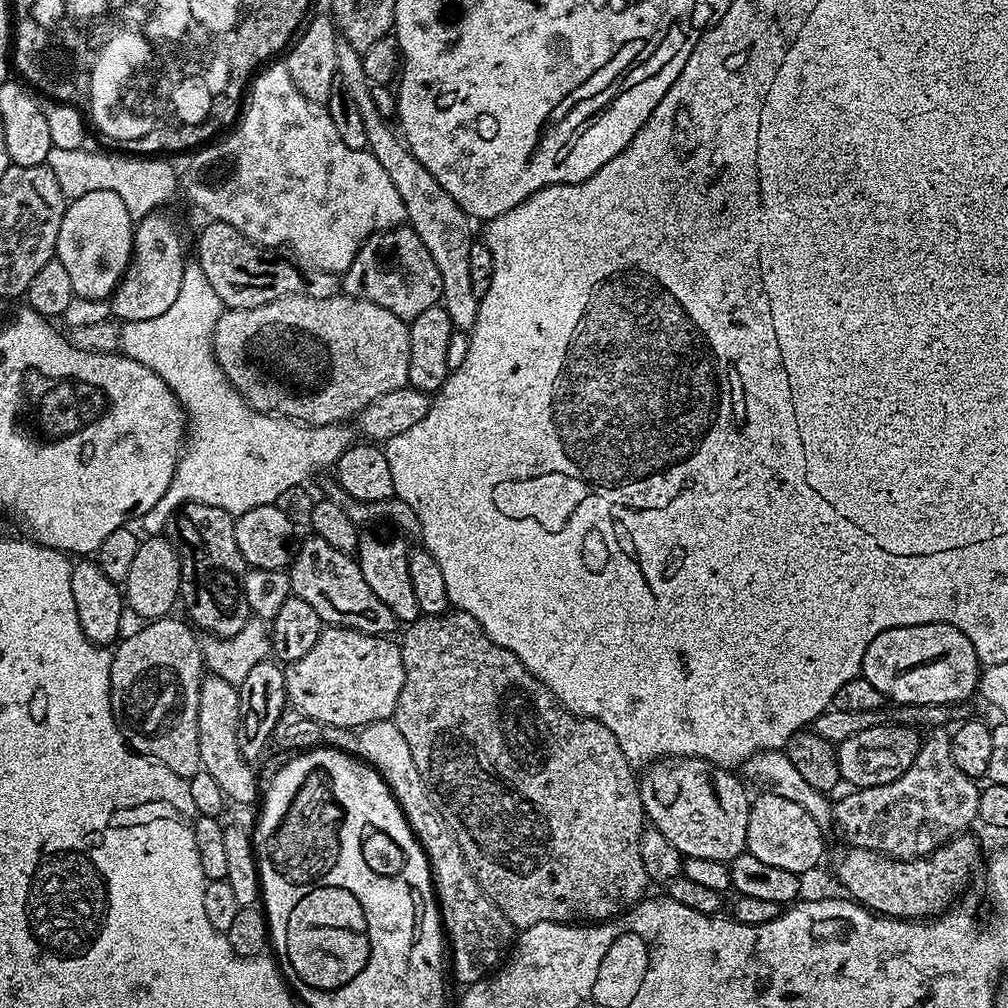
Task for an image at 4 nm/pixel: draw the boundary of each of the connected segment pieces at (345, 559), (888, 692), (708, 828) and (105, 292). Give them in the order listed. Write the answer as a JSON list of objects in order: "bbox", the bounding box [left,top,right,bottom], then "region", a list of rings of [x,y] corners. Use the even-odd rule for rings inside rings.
[{"bbox":[287,534,398,637],"region":[[[312,534],[309,537],[309,540],[301,542],[300,549],[298,544],[287,569],[293,596],[314,606],[318,618],[325,625],[353,628],[371,636],[391,637],[392,631],[398,627],[396,615],[392,613],[390,606],[386,606],[386,602],[380,601],[374,590],[370,590],[355,559],[347,552],[334,550],[334,546],[330,546],[330,542],[326,542],[321,536]]]},{"bbox":[862,624,981,705],"region":[[[919,624],[882,630],[866,646],[862,675],[893,705],[962,704],[977,695],[981,671],[980,656],[962,630],[953,624]]]},{"bbox":[639,756,750,862],"region":[[[678,756],[665,758],[653,763],[645,776],[639,777],[640,797],[647,823],[657,828],[685,858],[714,858],[731,862],[735,856],[741,856],[747,849],[746,826],[748,825],[748,810],[750,807],[749,789],[745,781],[735,771],[719,768],[709,760],[697,756]]]},{"bbox":[55,190,134,301],"region":[[[90,190],[82,194],[82,198],[67,201],[62,218],[62,230],[58,230],[55,259],[66,266],[70,282],[74,286],[74,294],[80,300],[96,299],[107,301],[124,277],[128,263],[132,257],[132,237],[134,221],[130,210],[126,210],[126,202],[114,194],[114,190]]]}]

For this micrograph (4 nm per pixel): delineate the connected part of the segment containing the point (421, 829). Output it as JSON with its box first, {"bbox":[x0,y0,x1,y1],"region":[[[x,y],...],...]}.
{"bbox":[355,719,514,986],"region":[[[395,719],[367,724],[359,729],[355,736],[355,751],[359,759],[372,765],[388,783],[392,797],[404,811],[413,834],[424,850],[424,857],[428,859],[428,867],[432,869],[436,902],[446,933],[446,944],[450,949],[451,975],[452,972],[456,975],[460,986],[484,980],[500,967],[506,953],[513,947],[514,926],[508,921],[506,914],[502,914],[502,910],[498,910],[498,906],[490,902],[482,886],[478,886],[478,882],[472,877],[454,834],[446,830],[436,802],[422,782],[422,774],[418,774],[418,766],[414,766],[410,746],[406,746],[406,738],[402,738]]]}

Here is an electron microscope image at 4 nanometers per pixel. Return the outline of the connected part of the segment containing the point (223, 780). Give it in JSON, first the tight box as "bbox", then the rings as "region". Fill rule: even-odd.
{"bbox":[198,674,258,805],"region":[[[208,674],[203,677],[200,686],[200,705],[198,706],[198,754],[200,755],[200,767],[203,771],[218,782],[218,786],[223,790],[225,797],[236,804],[255,805],[258,800],[258,788],[256,792],[256,776],[252,773],[253,765],[238,750],[238,726],[240,725],[240,690],[237,685],[230,684]]]}

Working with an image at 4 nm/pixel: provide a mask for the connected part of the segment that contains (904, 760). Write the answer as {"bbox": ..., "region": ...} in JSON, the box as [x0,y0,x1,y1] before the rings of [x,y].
{"bbox":[836,722,922,789],"region":[[[889,722],[875,724],[870,730],[862,730],[854,734],[854,738],[846,738],[836,749],[840,779],[853,789],[873,788],[894,782],[910,770],[914,758],[922,743],[922,736],[915,727]]]}

